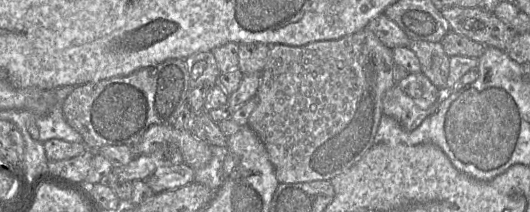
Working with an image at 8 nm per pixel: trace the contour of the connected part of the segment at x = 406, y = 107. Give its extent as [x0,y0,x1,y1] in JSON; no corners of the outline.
[382,85,437,131]

